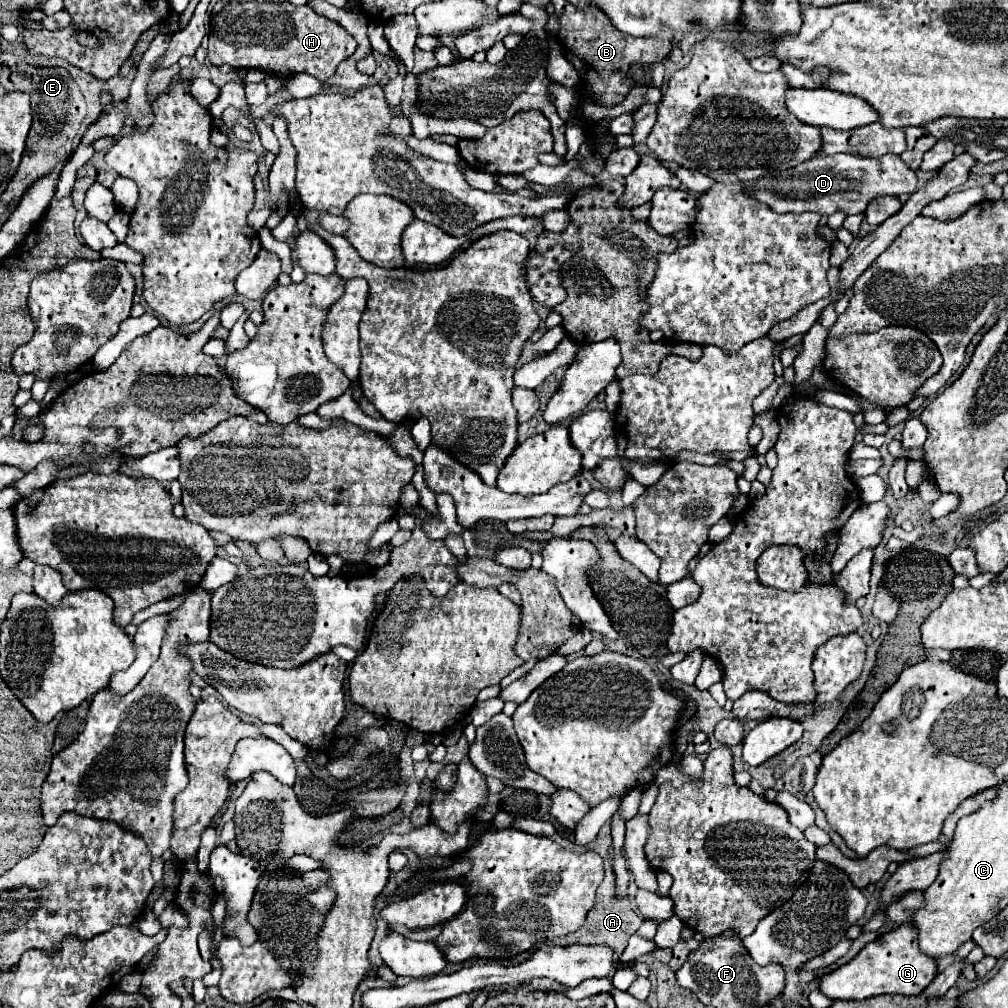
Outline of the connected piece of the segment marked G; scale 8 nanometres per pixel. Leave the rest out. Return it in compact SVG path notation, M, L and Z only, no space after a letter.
M904 923L892 931L880 935L876 941L868 943L852 961L842 967L824 973L818 979L820 993L830 999L868 999L876 995L918 995L934 977L936 961L922 955L918 947L918 931L912 925Z

